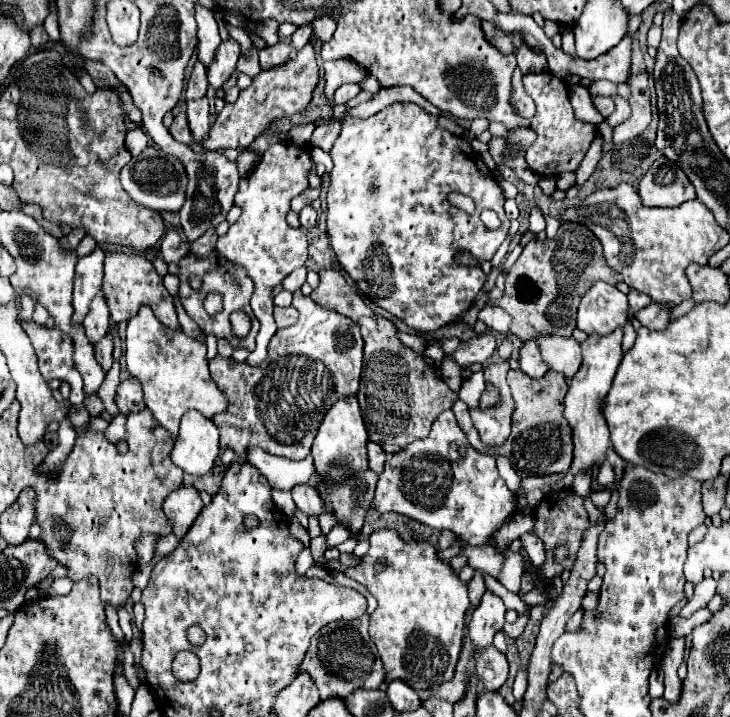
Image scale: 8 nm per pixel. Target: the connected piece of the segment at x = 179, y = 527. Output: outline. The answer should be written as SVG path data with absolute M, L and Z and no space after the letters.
M180 486L164 500L164 514L168 516L172 524L172 532L176 534L178 540L186 536L192 522L200 514L202 506L204 504L194 486Z

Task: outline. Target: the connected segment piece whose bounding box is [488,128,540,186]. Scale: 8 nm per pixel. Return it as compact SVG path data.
M512 128L508 130L506 138L494 136L488 142L488 152L496 160L498 166L508 166L516 172L520 180L524 180L530 186L536 186L540 180L540 174L530 170L526 164L526 148L536 142L536 132L532 128Z

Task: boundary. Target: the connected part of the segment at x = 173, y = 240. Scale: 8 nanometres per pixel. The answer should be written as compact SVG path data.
M168 230L168 234L164 234L164 238L162 238L160 252L166 262L180 262L188 254L188 242L182 240L182 236L178 232Z

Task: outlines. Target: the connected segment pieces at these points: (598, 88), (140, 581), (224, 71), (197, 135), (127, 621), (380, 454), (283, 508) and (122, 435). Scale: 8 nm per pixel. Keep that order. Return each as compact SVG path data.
M600 80L593 82L588 90L592 96L609 96L613 97L617 94L617 84L611 83L607 80Z
M151 562L138 566L132 578L134 585L143 590L148 584L153 568L154 565Z
M228 40L218 46L216 56L208 68L208 82L214 90L220 90L224 86L224 82L234 72L238 58L240 58L240 44L236 40Z
M208 98L200 100L188 100L186 102L186 114L192 130L194 142L200 142L210 132L210 120L208 120Z
M119 607L117 613L119 617L119 625L124 633L124 638L129 644L133 639L131 615L124 607Z
M368 442L368 460L370 460L370 470L374 470L376 474L380 474L380 472L384 470L386 452L382 450L380 444L376 444L376 442Z
M274 490L274 492L272 492L272 500L274 500L274 504L276 504L276 508L278 508L280 512L284 512L288 518L294 518L296 504L294 504L294 500L292 500L290 492L280 492L280 490Z
M118 414L110 426L104 430L104 436L110 444L118 444L118 442L124 442L126 440L126 416L124 414Z

